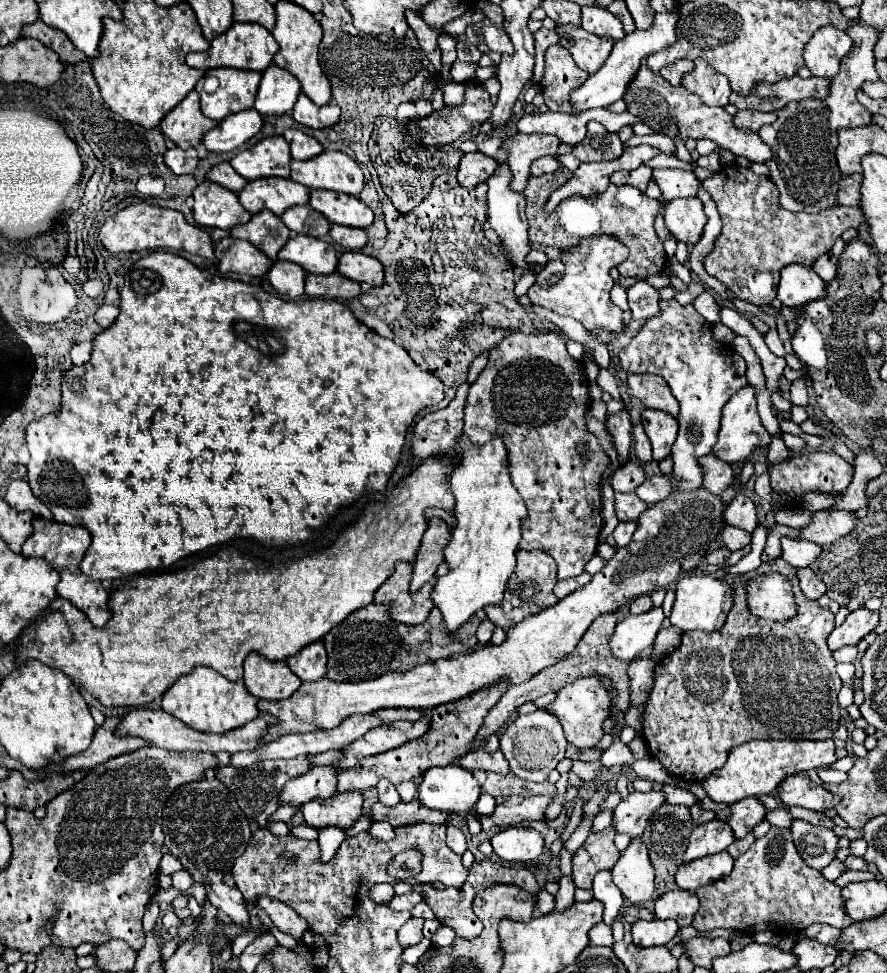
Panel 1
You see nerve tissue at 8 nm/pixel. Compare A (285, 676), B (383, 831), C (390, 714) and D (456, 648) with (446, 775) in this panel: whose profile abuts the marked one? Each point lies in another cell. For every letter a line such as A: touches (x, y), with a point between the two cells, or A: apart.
A: apart
B: apart
C: apart
D: apart

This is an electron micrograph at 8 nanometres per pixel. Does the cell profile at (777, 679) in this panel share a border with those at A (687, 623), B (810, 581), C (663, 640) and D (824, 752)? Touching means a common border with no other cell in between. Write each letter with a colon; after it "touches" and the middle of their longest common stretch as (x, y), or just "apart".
A: touches (725, 619)
B: touches (800, 588)
C: touches (671, 651)
D: touches (763, 738)

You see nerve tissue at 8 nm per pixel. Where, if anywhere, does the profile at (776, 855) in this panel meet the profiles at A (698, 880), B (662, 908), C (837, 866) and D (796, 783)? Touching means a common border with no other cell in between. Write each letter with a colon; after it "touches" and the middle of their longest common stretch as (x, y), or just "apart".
A: touches (717, 879)
B: touches (698, 908)
C: touches (826, 877)
D: apart

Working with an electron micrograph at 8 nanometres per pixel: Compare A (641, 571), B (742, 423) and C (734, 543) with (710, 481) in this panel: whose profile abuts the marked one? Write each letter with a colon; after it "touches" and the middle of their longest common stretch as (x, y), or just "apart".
A: touches (710, 493)
B: touches (720, 459)
C: apart

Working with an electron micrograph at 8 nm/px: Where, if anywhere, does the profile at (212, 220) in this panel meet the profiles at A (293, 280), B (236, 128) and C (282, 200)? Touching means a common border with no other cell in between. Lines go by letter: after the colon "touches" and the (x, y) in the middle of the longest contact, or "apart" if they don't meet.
A: apart
B: apart
C: touches (242, 206)

